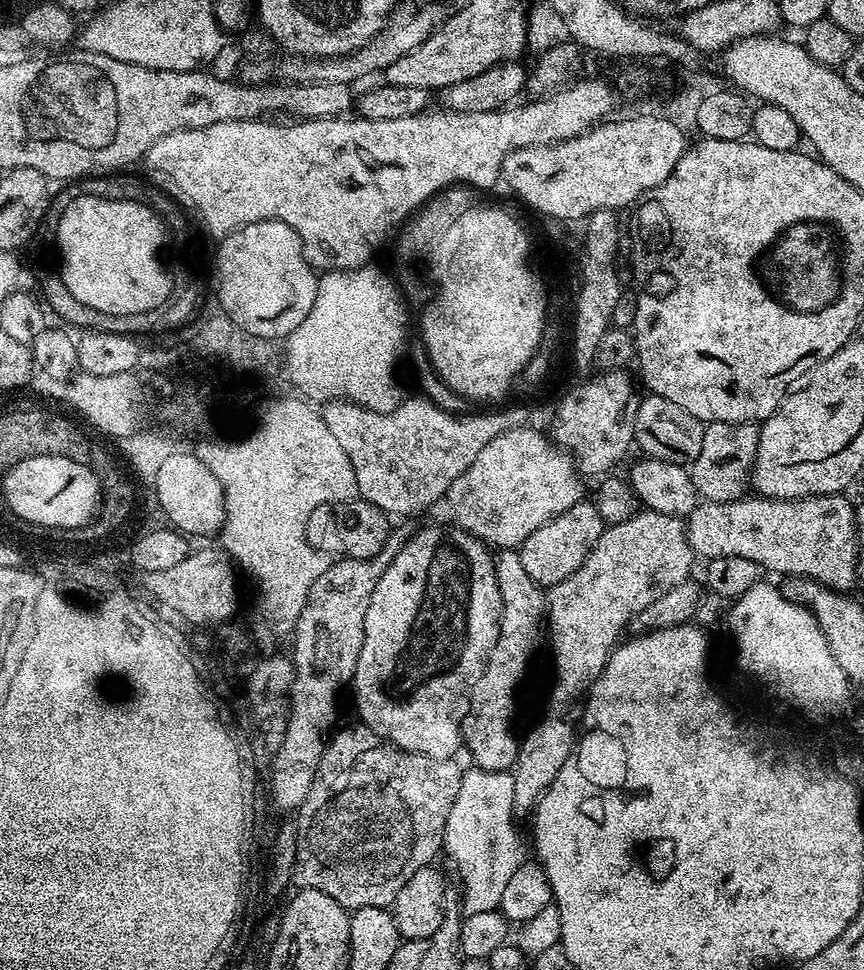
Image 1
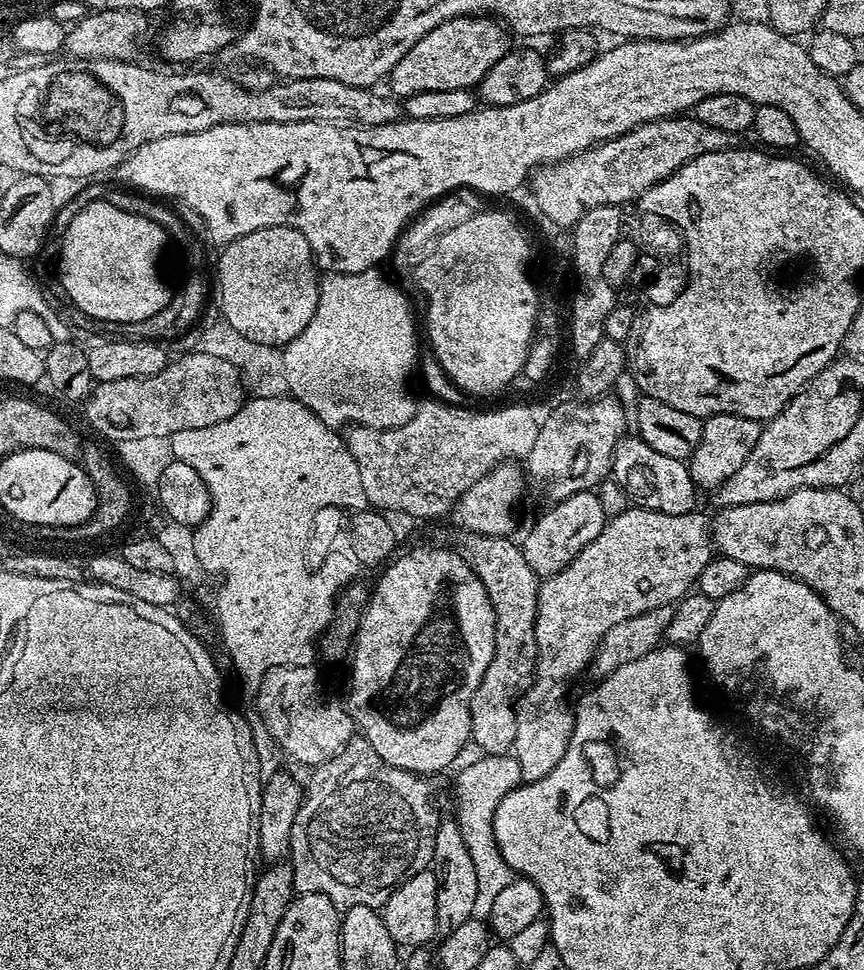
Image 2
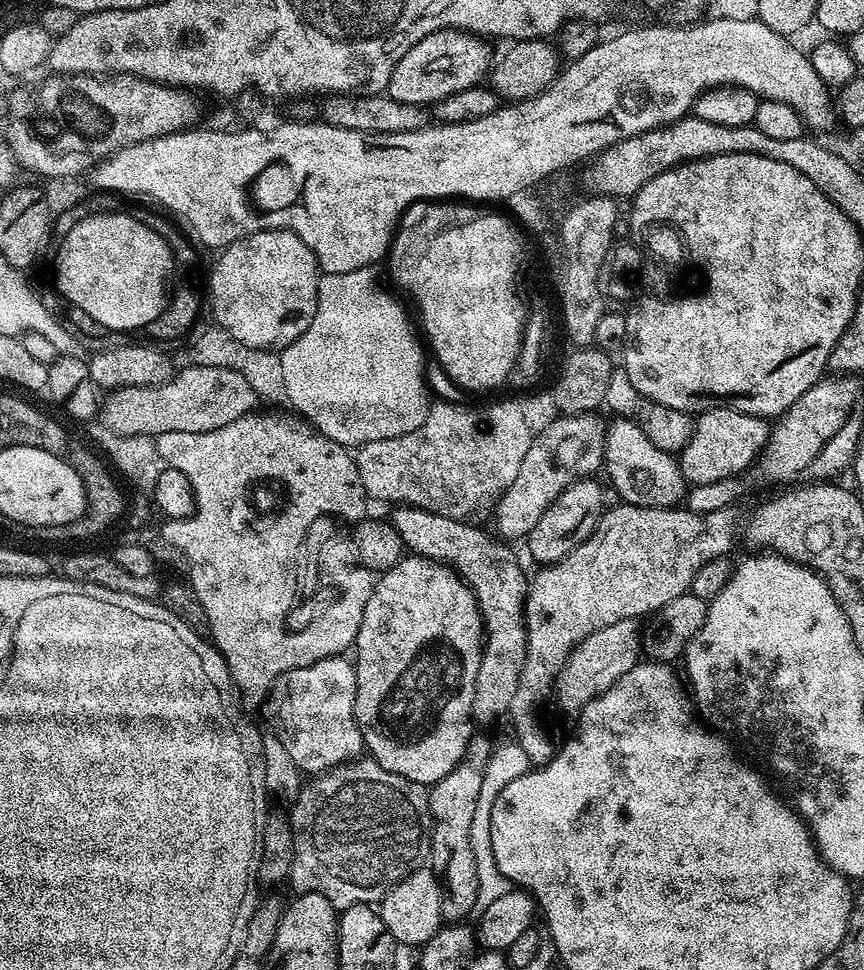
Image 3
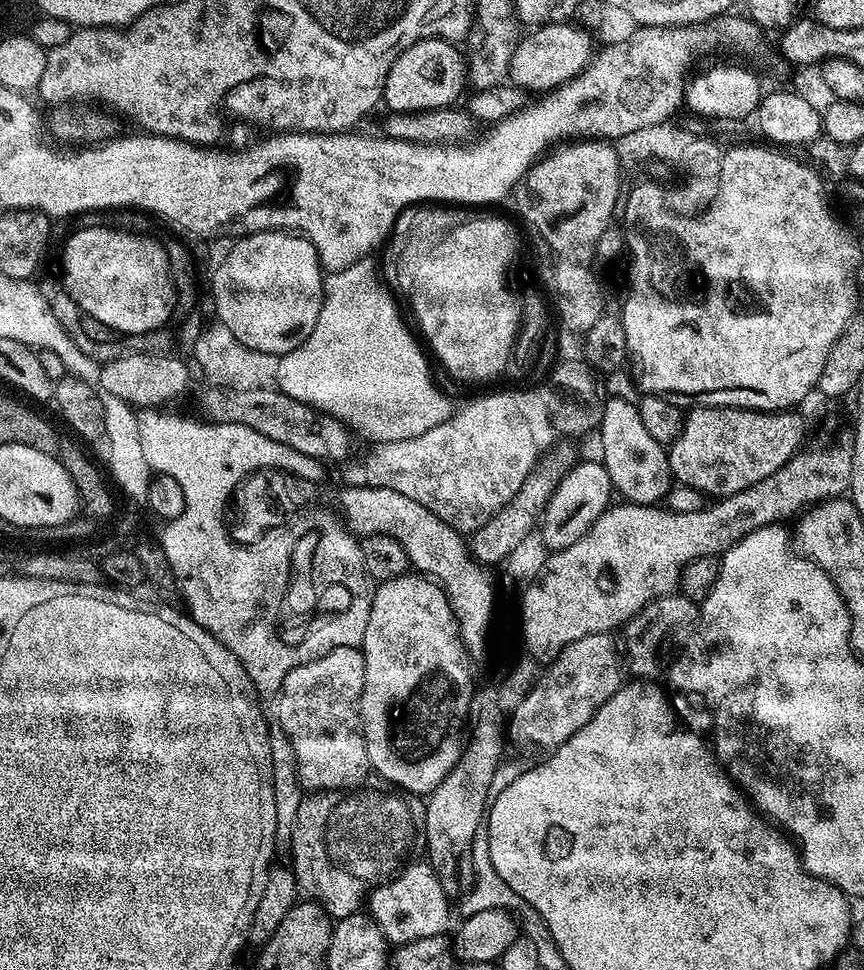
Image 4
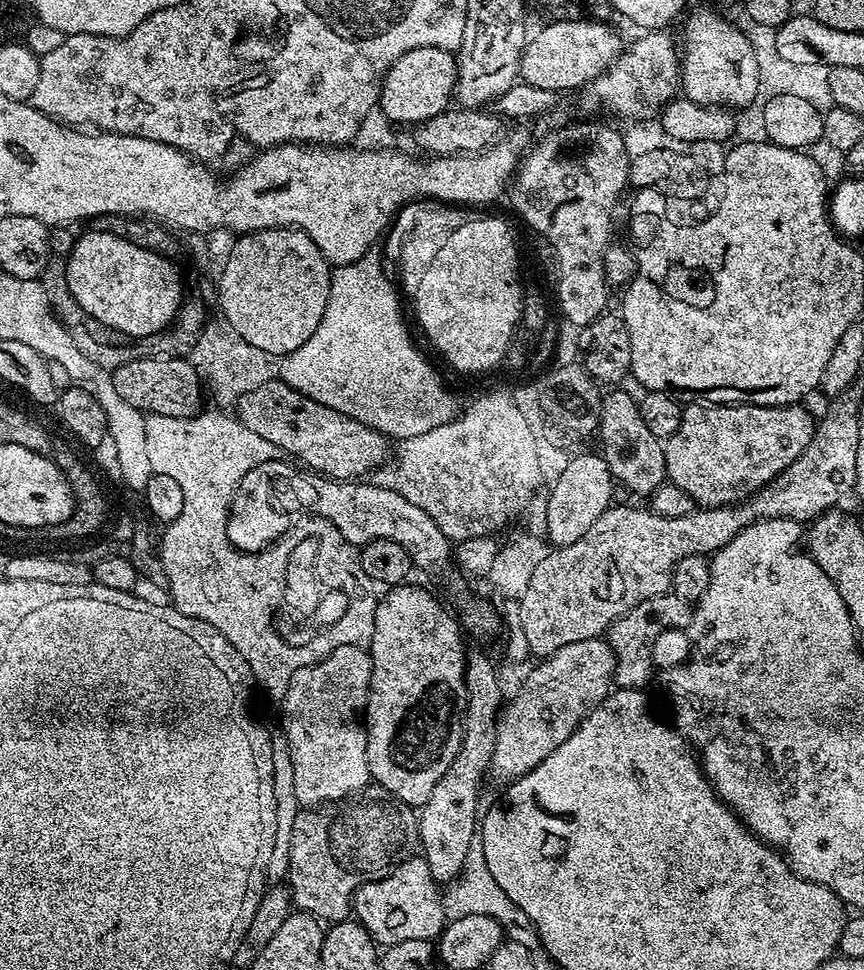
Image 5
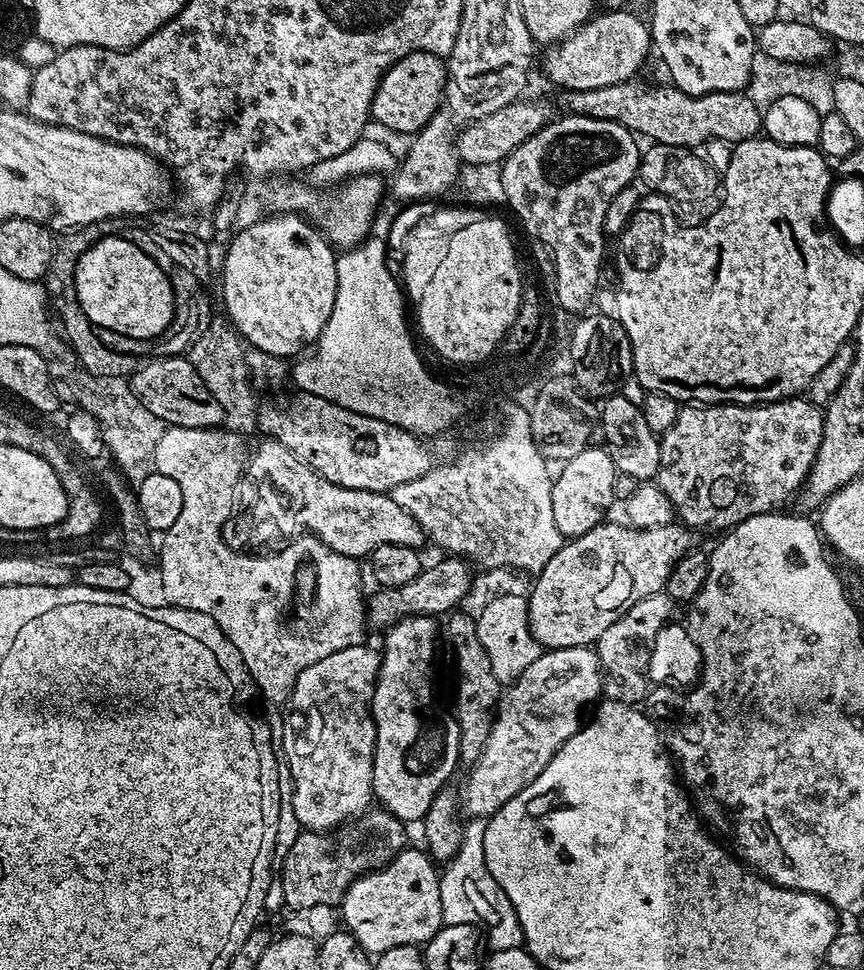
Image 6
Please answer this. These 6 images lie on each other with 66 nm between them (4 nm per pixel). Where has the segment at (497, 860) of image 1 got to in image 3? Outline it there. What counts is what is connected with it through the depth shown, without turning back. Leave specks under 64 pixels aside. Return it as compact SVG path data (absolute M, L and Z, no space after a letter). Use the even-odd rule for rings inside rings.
M515 742L509 744L497 743L492 749L490 758L486 762L483 772L480 773L478 786L478 800L474 802L474 818L470 821L470 847L474 850L474 863L478 866L478 902L477 909L484 909L494 902L494 898L502 898L502 894L510 891L508 879L500 873L494 862L494 846L490 846L490 810L494 810L494 798L514 782L522 774L530 770L526 754L522 746Z

